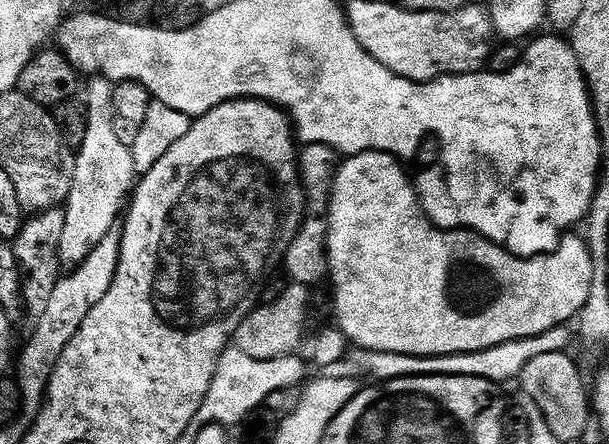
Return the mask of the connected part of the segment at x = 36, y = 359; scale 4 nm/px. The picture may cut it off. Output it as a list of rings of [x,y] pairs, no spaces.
[[[110,234],[94,247],[94,251],[83,263],[77,264],[70,276],[59,278],[46,303],[45,311],[37,316],[38,328],[34,336],[26,343],[26,352],[16,363],[18,376],[16,382],[22,393],[21,406],[25,407],[26,415],[39,415],[42,405],[46,402],[46,384],[50,382],[50,372],[62,355],[62,350],[70,343],[70,339],[81,328],[88,313],[108,293],[118,268],[118,249],[120,239],[117,234]]]

